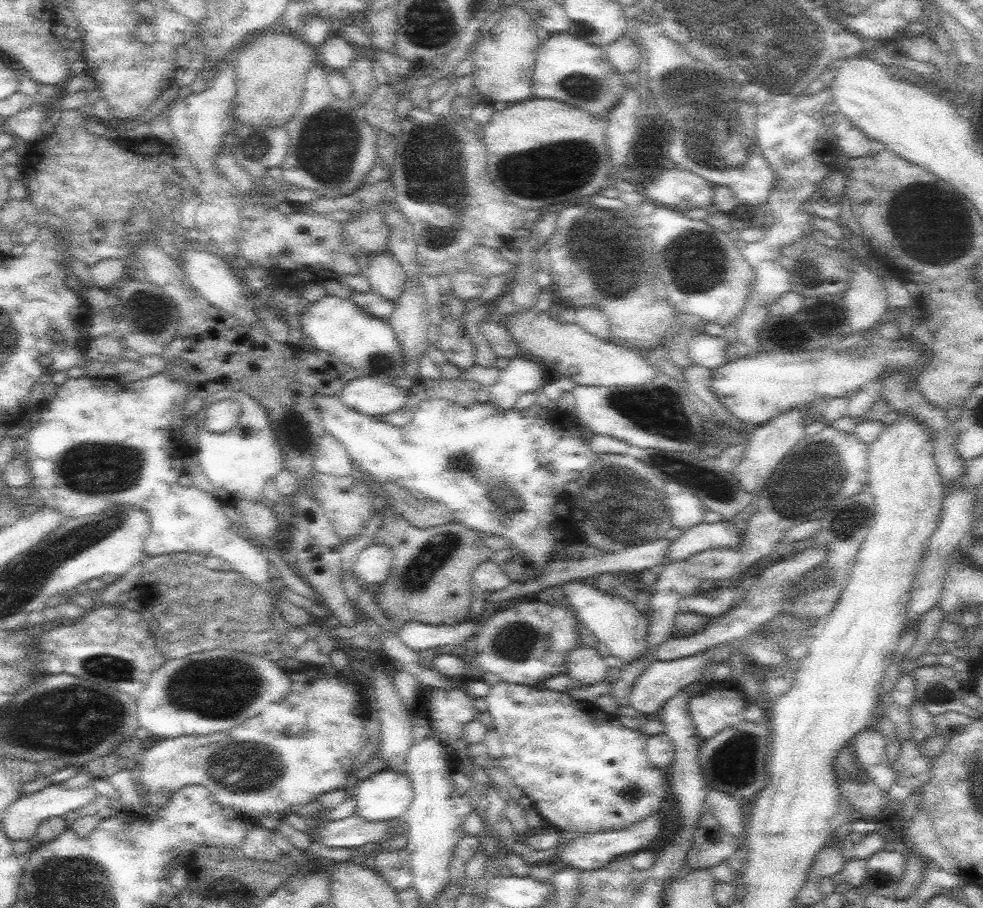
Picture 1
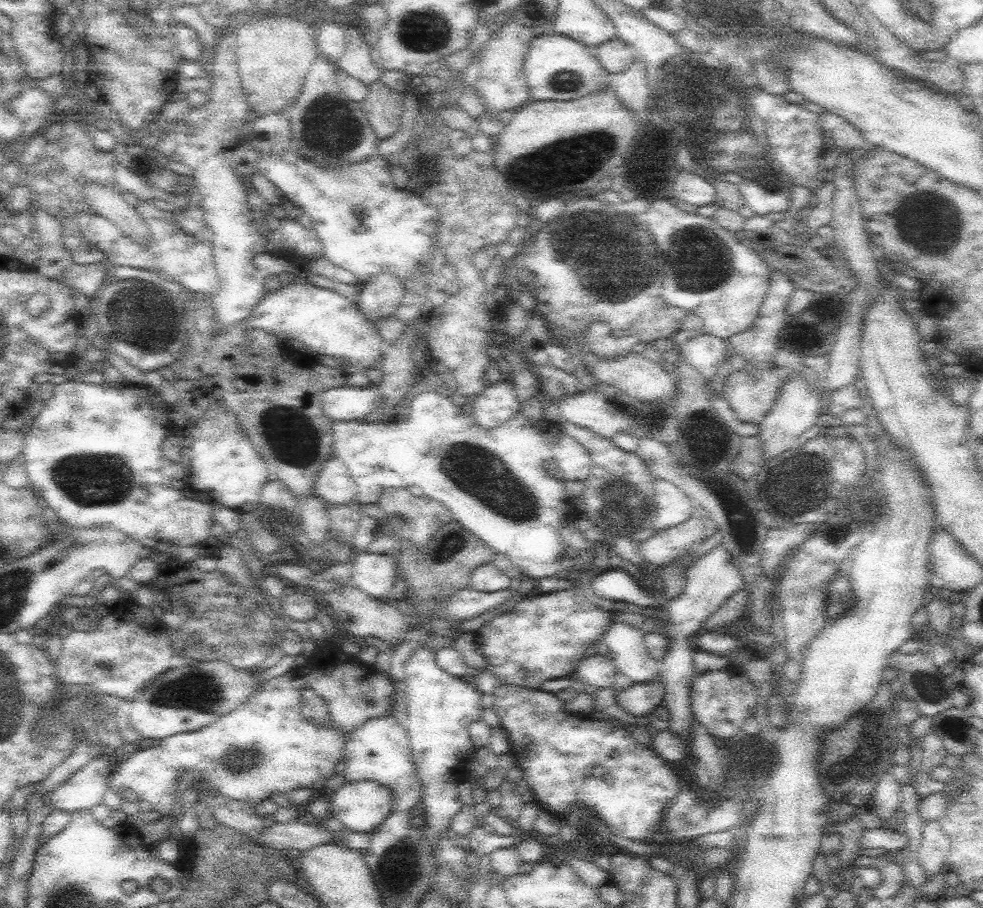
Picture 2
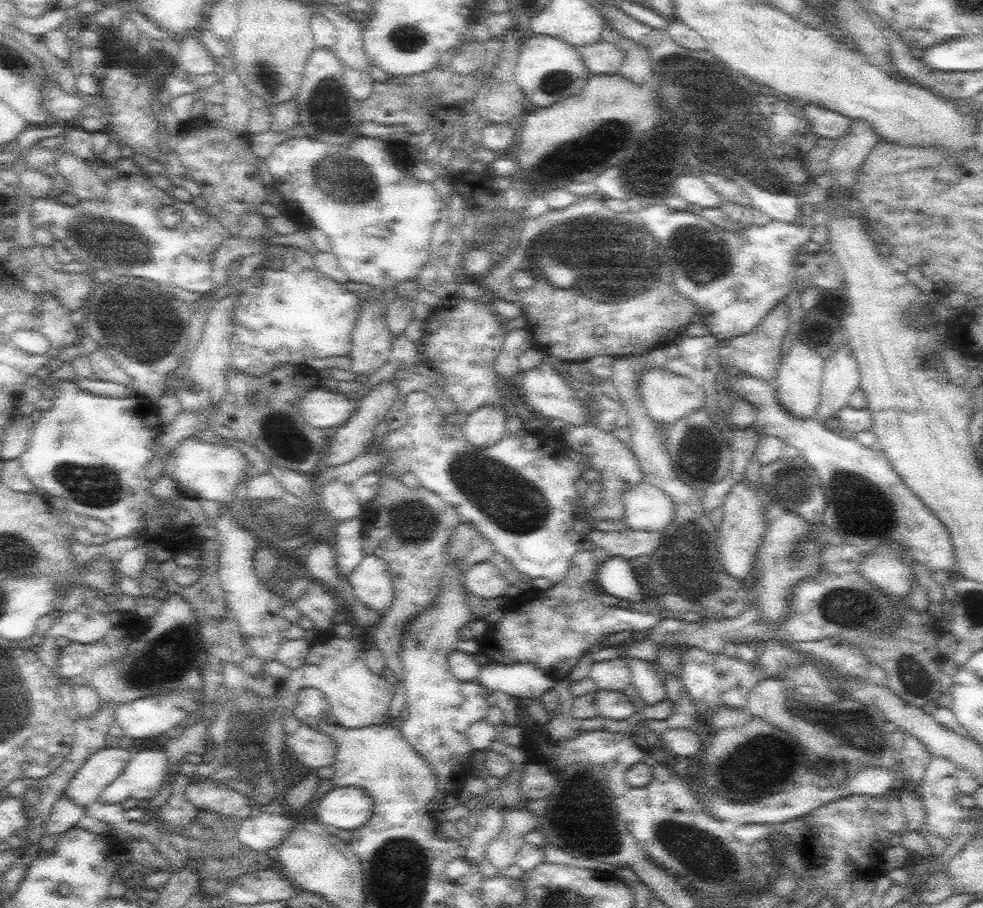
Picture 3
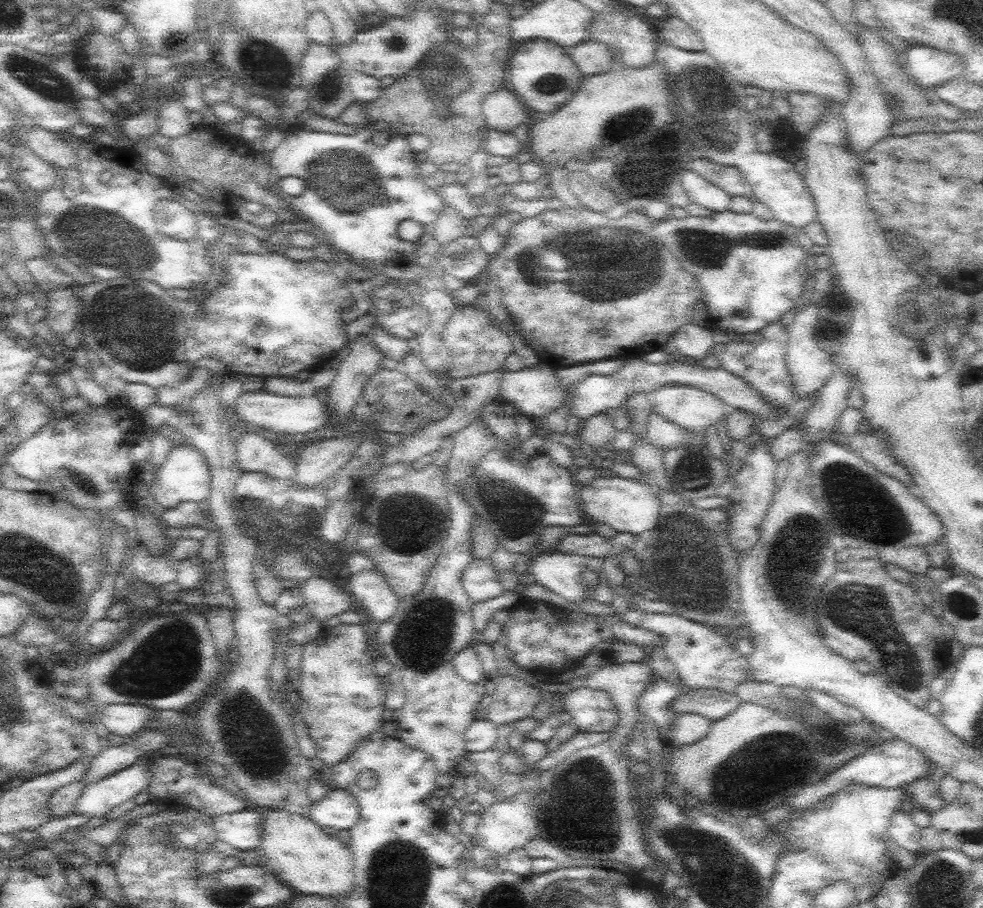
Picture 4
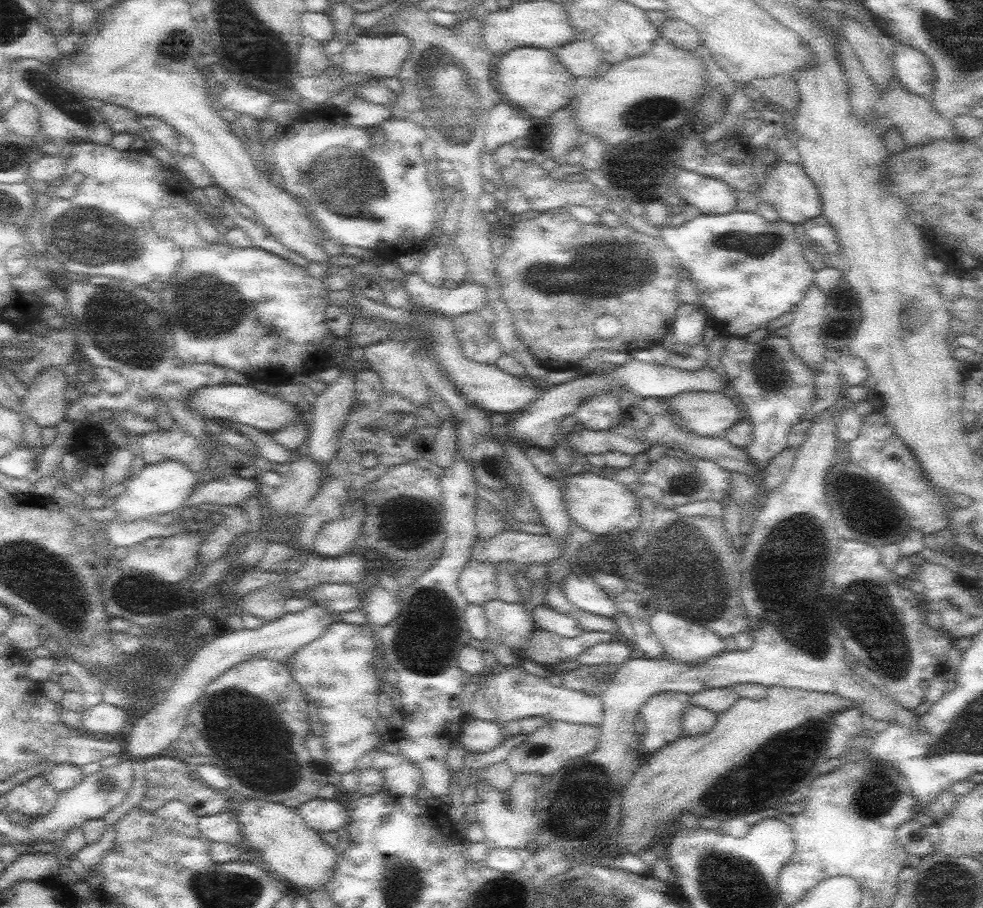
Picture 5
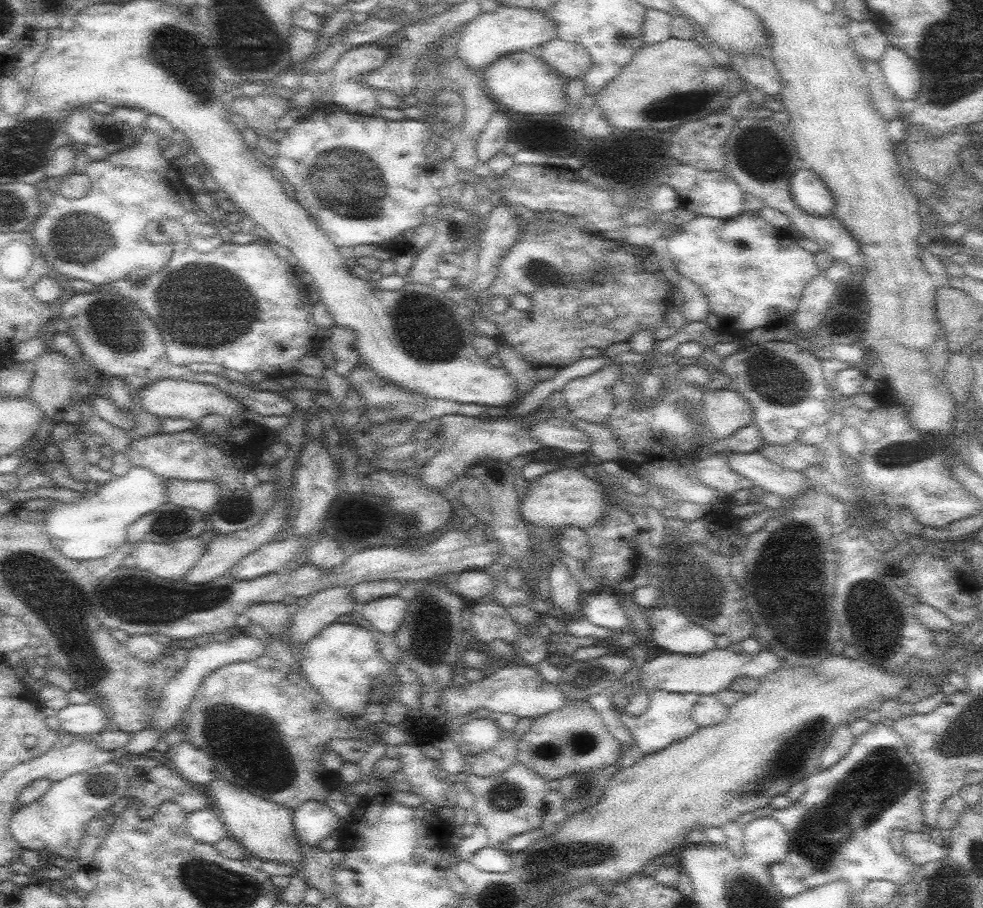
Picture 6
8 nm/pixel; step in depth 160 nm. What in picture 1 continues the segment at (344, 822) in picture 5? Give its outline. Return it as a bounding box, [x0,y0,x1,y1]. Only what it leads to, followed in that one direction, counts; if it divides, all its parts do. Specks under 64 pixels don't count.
[349,769,413,822]

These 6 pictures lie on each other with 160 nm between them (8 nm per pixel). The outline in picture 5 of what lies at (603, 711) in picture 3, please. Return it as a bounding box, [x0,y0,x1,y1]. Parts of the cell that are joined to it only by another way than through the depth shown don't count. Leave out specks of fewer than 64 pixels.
[500,665,603,726]

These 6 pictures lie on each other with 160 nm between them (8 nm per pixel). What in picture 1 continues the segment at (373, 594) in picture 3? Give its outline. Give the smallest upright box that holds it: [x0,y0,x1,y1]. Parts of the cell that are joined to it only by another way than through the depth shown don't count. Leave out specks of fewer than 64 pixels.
[353,543,393,590]

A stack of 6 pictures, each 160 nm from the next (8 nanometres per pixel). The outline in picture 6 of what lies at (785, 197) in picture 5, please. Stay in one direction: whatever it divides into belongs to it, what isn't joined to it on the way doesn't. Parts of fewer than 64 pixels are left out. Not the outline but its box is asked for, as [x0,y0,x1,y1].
[790,166,834,217]

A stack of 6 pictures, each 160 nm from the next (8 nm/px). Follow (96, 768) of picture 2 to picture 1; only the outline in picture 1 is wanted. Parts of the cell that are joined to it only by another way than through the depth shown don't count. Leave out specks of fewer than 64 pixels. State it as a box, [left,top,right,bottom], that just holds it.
[2,766,100,842]

